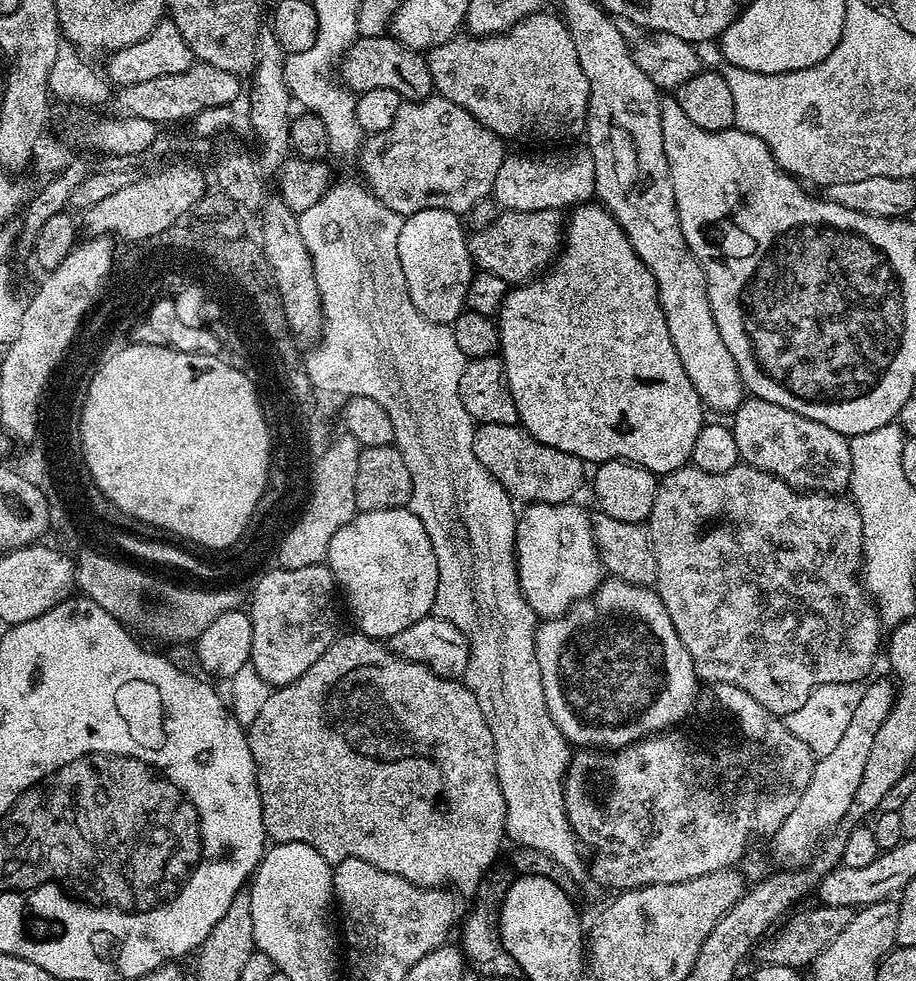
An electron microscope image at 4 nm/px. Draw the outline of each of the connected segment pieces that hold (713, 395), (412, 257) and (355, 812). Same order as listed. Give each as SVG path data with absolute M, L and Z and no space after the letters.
M628 236L628 241L634 246L636 256L642 258L642 262L646 262L646 266L654 274L674 350L678 350L678 358L694 390L700 396L701 405L709 409L712 407L716 412L735 413L746 399L744 379L740 377L734 354L730 354L730 346L722 342L722 334L710 306L708 279L702 266L692 257L691 250L686 246L686 238Z
M427 208L412 213L400 225L398 258L402 262L402 274L406 274L406 286L414 306L427 320L448 322L464 308L474 265L460 220L457 213L448 212L445 208Z
M363 634L355 635L341 635L333 640L326 654L322 654L322 658L318 658L318 662L314 662L314 666L310 666L302 678L287 684L285 688L275 689L266 699L258 718L246 728L250 754L256 767L256 789L260 795L262 822L267 839L276 844L310 846L330 866L341 864L343 860L370 862L378 870L406 878L421 888L440 888L447 885L444 884L447 880L452 880L451 887L457 893L460 891L468 898L475 897L476 888L489 869L497 863L500 843L506 840L506 806L496 777L494 738L482 714L482 706L478 706L478 698L474 698L467 684L459 679L440 677L425 664L401 659L379 639Z

